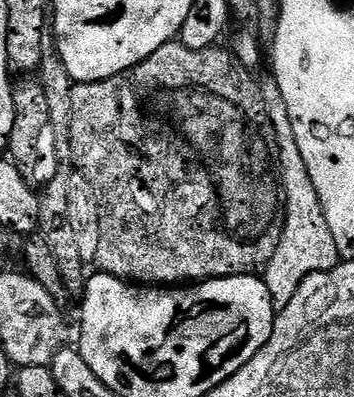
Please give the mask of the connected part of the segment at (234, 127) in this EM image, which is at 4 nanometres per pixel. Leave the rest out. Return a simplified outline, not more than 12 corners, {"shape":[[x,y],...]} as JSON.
{"shape":[[180,41],[74,83],[98,272],[260,272],[285,228],[254,72]]}

